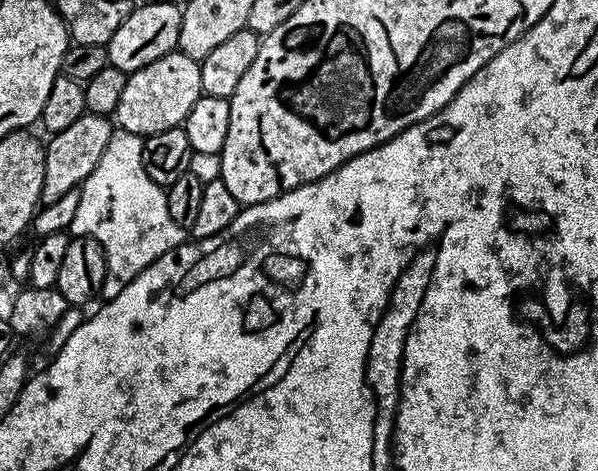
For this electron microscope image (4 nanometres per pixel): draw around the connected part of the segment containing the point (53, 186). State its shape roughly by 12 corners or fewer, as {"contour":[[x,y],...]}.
{"contour":[[88,112],[44,150],[41,205],[77,191],[110,142]]}

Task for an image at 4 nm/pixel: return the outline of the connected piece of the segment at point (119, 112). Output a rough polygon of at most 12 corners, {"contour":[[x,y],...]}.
{"contour":[[173,50],[129,75],[114,120],[147,138],[181,127],[199,63]]}

